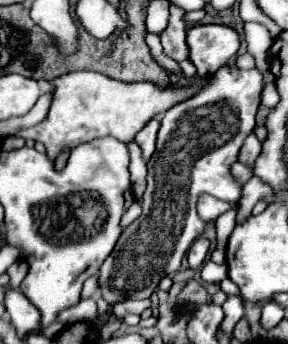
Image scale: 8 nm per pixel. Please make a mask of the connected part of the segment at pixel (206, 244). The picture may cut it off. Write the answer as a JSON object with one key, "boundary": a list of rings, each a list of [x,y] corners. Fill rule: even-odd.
{"boundary":[[[198,237],[194,241],[194,245],[190,247],[190,251],[188,251],[188,257],[186,257],[188,259],[188,267],[190,269],[198,269],[206,259],[208,249],[210,249],[210,241],[206,237]]]}

